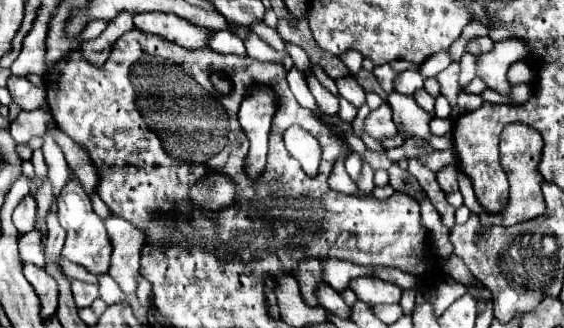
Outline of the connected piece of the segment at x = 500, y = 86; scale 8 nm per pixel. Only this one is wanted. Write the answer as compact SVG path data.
M509 38L503 42L495 42L495 48L483 58L479 58L479 78L501 96L511 94L511 84L507 82L507 68L521 60L523 56L531 54L531 46L523 42L523 38Z

